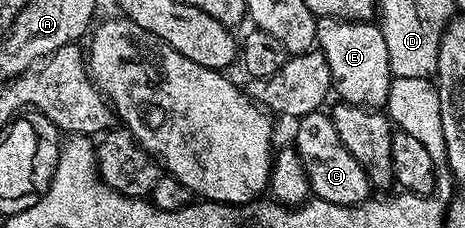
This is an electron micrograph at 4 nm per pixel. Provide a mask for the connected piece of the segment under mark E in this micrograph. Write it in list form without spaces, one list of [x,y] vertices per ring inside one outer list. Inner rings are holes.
[[[320,18],[316,24],[316,36],[319,49],[324,51],[326,60],[330,64],[335,93],[337,95],[340,93],[339,97],[343,101],[355,106],[384,108],[393,76],[390,72],[390,55],[386,53],[386,40],[382,36],[379,25],[375,21],[343,22],[340,18]]]

